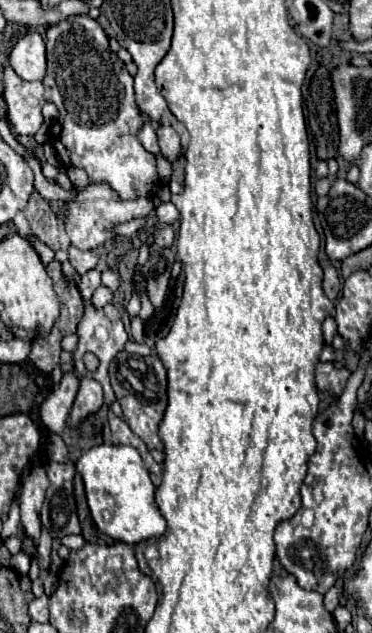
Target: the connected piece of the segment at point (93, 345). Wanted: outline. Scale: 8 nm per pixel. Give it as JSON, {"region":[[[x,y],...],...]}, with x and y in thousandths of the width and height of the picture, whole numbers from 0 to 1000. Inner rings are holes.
{"region":[[[226,476],[226,498],[220,498],[215,510],[210,510],[204,529],[210,529],[210,548],[204,548],[204,555],[199,555],[199,580],[204,580],[204,586],[210,586],[215,592],[231,592],[231,596],[258,599],[258,602],[280,611],[280,637],[285,637],[285,640],[301,640],[312,627],[306,627],[306,618],[301,618],[301,608],[296,608],[290,577],[301,573],[301,567],[306,567],[323,555],[333,555],[333,545],[339,545],[339,539],[344,539],[344,529],[339,529],[339,523],[333,523],[333,510],[328,510],[328,504],[323,504],[323,485],[317,485],[312,479],[290,479],[285,485],[258,488],[258,485],[247,482],[247,476]],[[231,555],[247,555],[247,558],[269,567],[269,580],[263,580],[263,586],[253,586],[253,589],[231,586],[231,580],[226,580],[226,573],[220,573],[220,561],[226,561]]]}

